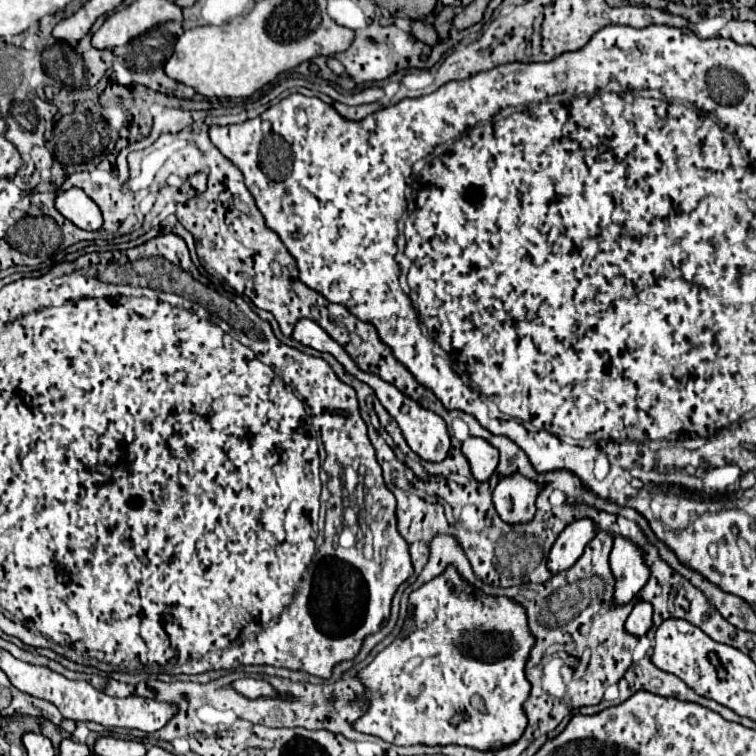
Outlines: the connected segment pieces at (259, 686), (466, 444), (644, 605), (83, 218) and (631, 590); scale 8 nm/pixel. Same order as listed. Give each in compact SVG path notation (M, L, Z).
M240 678L234 682L234 688L244 694L246 698L258 698L258 696L278 696L270 684L254 678Z
M470 436L468 440L462 442L462 452L464 452L464 456L472 468L472 476L476 476L476 480L484 482L494 474L496 464L498 464L498 450L494 446L490 446L486 440Z
M638 602L626 620L626 632L642 638L646 636L650 626L652 626L652 606L648 602Z
M70 188L56 198L56 210L82 230L98 230L102 226L100 208L80 188Z
M616 536L610 552L610 568L616 580L614 604L628 604L646 584L650 570L642 560L642 552L630 540Z

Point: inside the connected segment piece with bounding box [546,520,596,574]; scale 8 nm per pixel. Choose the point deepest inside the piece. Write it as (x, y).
(568, 547)

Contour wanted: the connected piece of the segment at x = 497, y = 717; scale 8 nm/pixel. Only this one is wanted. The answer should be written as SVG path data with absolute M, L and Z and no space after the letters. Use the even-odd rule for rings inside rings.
M448 568L442 576L426 582L410 594L408 616L398 638L378 652L368 668L360 672L368 690L366 700L370 702L370 708L354 728L396 746L462 744L476 750L488 750L492 746L512 744L526 728L522 704L530 694L530 684L524 676L524 664L532 644L534 638L528 632L522 606L508 598L476 594L454 568ZM476 636L480 636L480 656L468 648ZM476 698L482 700L482 708L474 704Z

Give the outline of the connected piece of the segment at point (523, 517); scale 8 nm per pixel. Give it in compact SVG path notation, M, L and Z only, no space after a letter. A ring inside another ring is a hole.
M512 474L498 482L492 494L492 502L498 516L506 524L526 524L532 522L532 516L536 514L534 500L538 492L540 484L520 474Z

